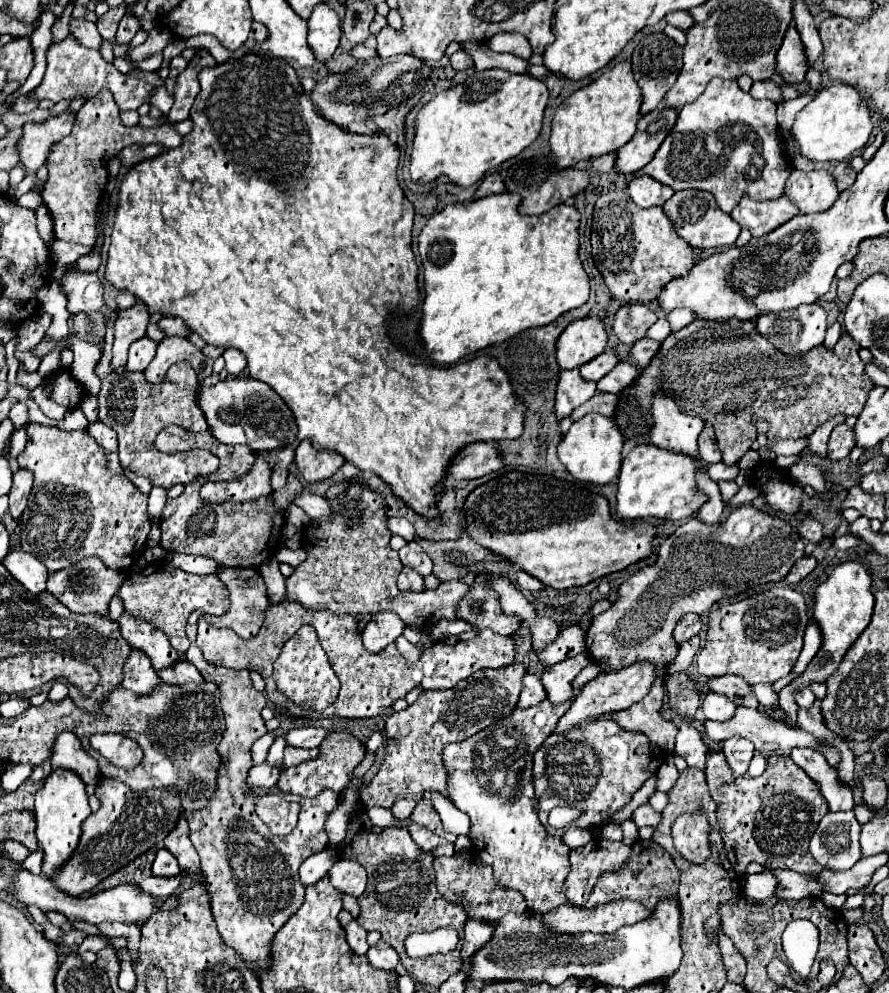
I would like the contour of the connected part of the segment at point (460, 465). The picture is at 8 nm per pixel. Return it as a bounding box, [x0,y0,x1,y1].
[449,443,505,479]

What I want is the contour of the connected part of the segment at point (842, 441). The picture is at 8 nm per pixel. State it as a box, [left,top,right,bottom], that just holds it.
[827,425,855,461]

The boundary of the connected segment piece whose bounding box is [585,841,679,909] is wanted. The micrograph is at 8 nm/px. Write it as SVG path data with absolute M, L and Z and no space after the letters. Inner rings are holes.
M637 841L633 845L631 859L627 861L627 865L623 869L613 871L613 873L605 873L599 877L585 907L595 907L595 905L619 901L619 899L633 899L633 901L639 901L645 907L653 909L661 897L675 897L677 885L679 885L679 869L675 867L671 855L663 847L659 847L655 841L651 841L651 843Z

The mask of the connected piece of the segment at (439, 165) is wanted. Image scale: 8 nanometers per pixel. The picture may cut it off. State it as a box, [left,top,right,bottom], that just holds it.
[409,69,549,187]

